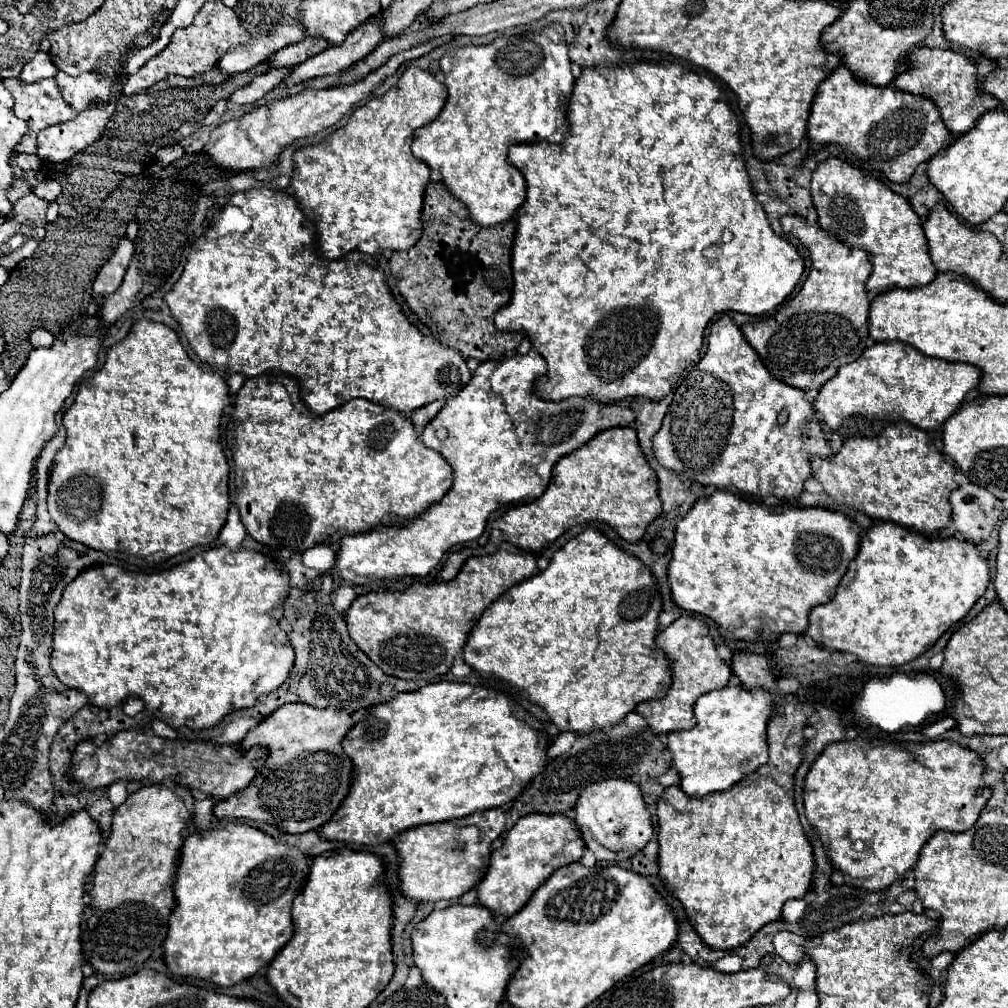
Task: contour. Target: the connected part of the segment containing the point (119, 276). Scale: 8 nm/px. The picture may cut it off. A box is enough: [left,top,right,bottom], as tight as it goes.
[93,238,133,298]

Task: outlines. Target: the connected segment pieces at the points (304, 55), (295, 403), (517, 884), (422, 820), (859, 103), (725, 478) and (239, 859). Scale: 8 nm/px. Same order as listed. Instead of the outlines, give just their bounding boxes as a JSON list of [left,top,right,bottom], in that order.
[[269,38,327,70],[227,376,453,558],[477,814,585,916],[319,682,551,844],[809,64,953,182],[655,314,831,498],[163,822,311,986]]

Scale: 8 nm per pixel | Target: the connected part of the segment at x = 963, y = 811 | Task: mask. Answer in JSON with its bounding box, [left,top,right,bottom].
[805,740,991,892]

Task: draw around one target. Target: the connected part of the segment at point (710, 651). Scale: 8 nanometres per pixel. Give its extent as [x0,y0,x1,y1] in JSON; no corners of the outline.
[635,616,731,734]

